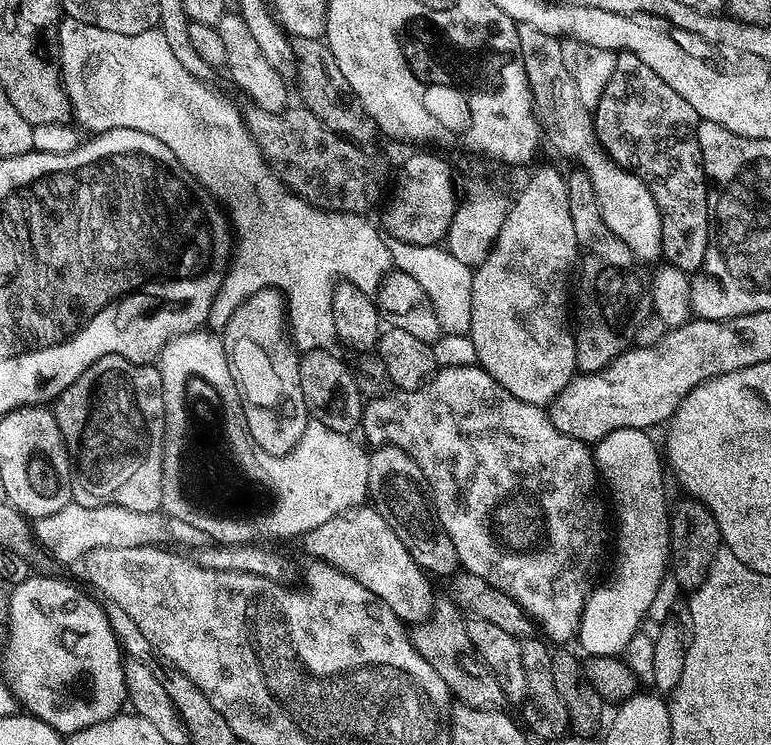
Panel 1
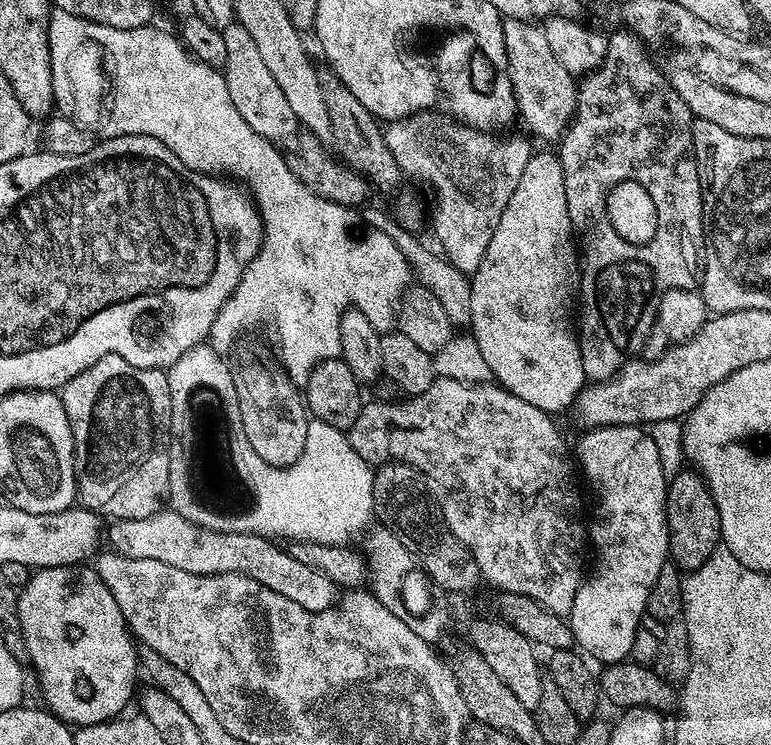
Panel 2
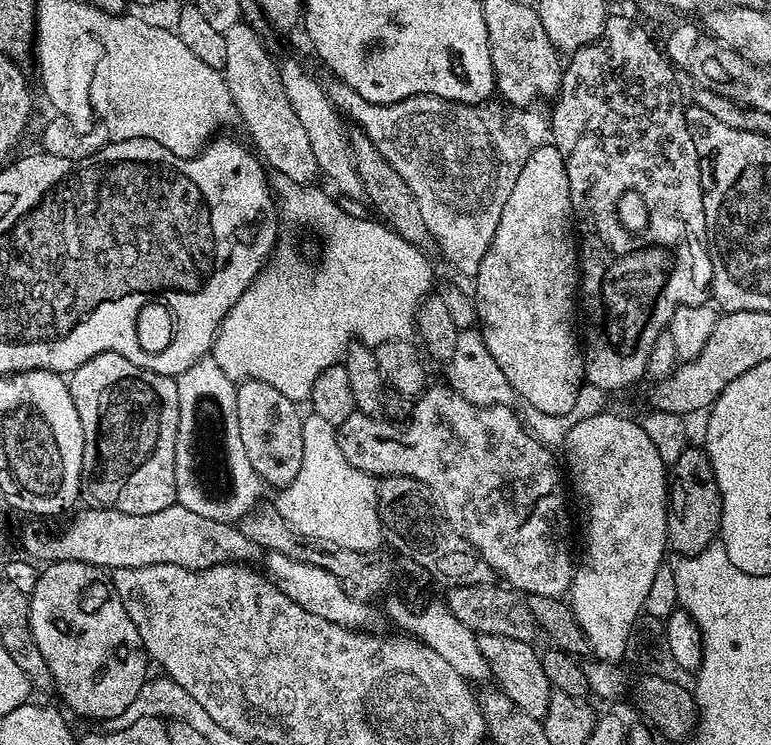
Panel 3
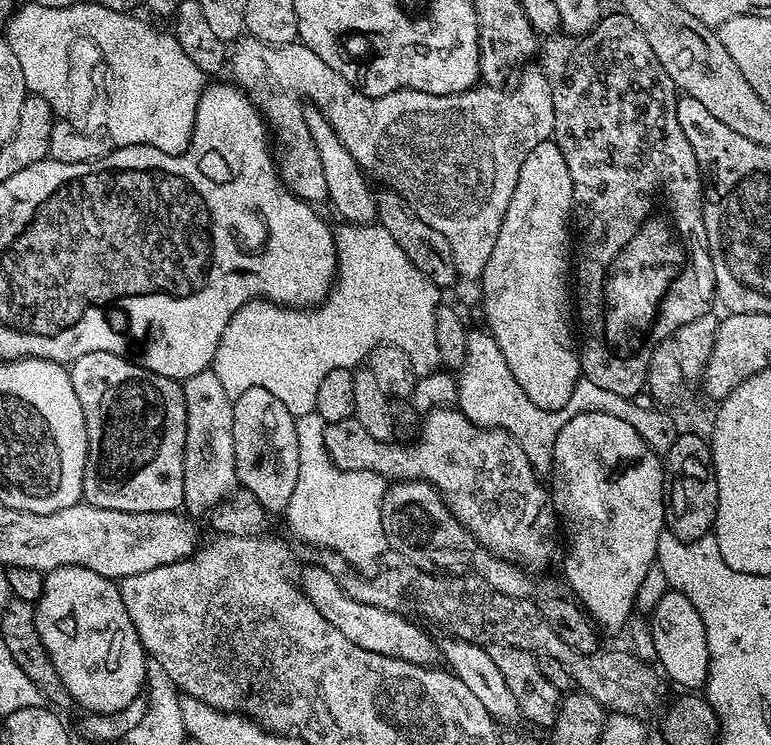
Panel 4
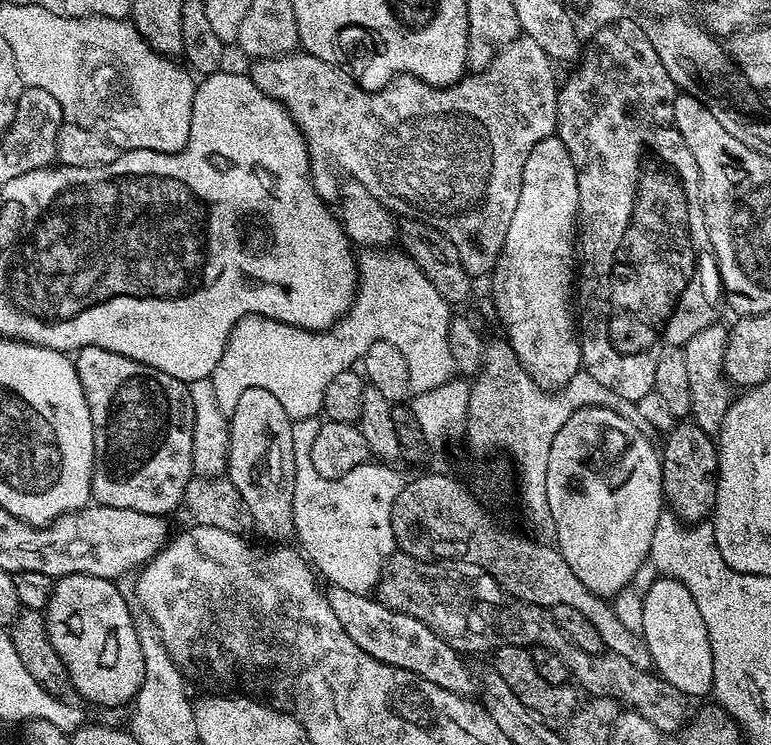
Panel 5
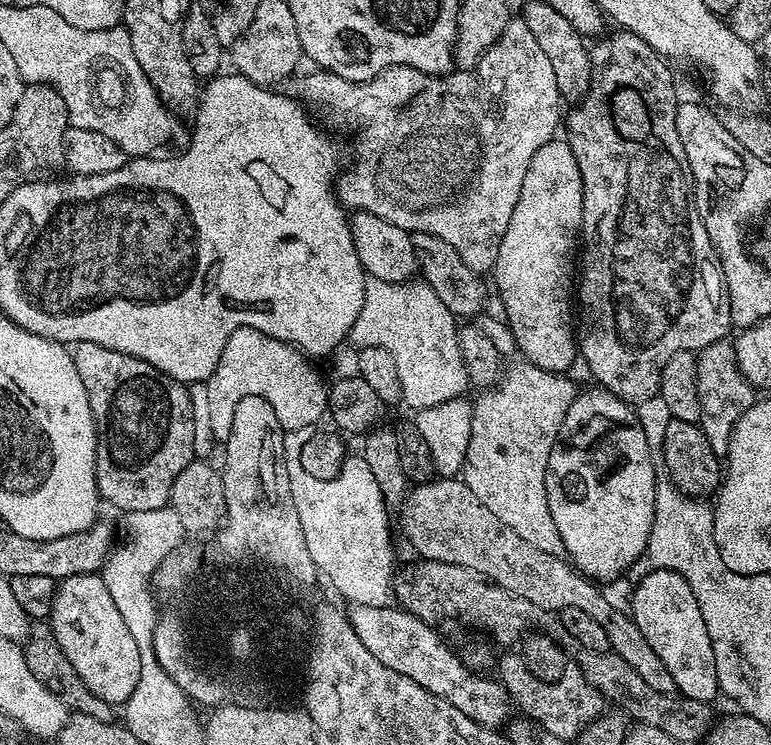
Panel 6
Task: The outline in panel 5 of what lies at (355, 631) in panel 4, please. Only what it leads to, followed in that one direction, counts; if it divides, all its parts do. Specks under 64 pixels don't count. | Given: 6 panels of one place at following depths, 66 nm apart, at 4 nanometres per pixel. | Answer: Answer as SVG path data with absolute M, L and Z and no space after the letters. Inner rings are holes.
M332 586L327 589L326 595L330 610L334 610L338 622L342 622L342 630L346 630L353 642L366 650L366 654L378 658L378 662L410 670L418 674L418 678L426 678L426 682L434 682L436 686L456 692L459 696L471 697L475 688L477 691L478 684L474 674L472 676L464 665L465 657L445 640L438 638L438 634L434 634L430 626L418 622L418 618L410 618L410 614L390 610L379 600L363 592L351 592Z

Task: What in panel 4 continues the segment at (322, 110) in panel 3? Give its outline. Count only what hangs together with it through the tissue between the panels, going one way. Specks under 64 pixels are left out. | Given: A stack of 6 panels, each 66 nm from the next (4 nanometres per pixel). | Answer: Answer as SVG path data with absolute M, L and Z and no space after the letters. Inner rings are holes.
M305 107L306 130L310 130L314 146L318 146L318 158L322 162L322 174L326 178L327 203L336 207L341 221L349 224L371 224L376 220L377 193L372 193L373 185L369 177L360 169L358 162L354 162L350 150L346 150L346 146L340 140L337 125L333 121L331 124L323 115L327 116L319 107Z

